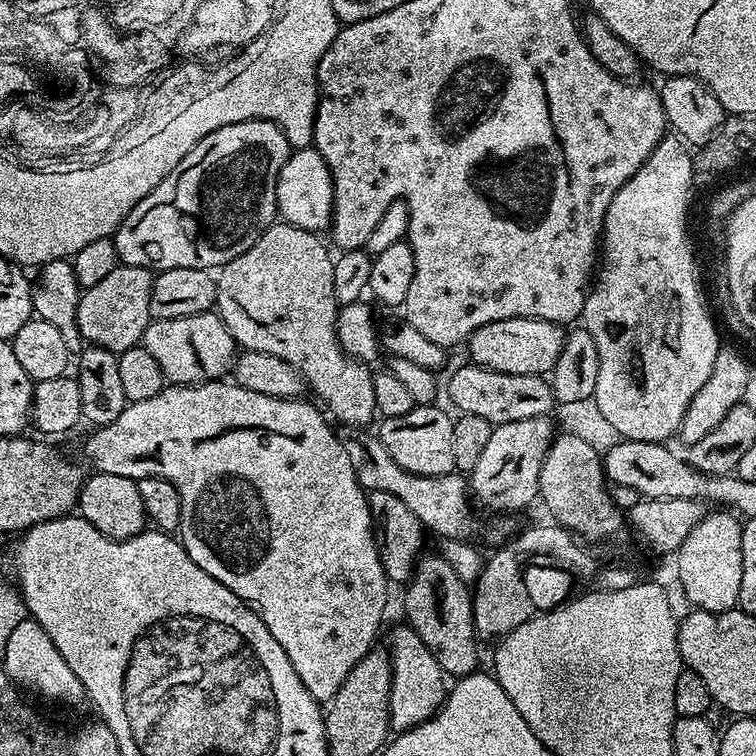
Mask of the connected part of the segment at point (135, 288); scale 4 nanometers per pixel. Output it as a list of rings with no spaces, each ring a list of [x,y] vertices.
[[[120,264],[102,282],[83,289],[77,308],[77,326],[80,336],[89,345],[122,353],[137,347],[143,341],[150,314],[150,290],[154,272],[151,268]]]

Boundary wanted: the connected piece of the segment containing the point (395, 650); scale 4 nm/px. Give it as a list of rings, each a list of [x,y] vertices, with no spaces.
[[[411,626],[403,627],[394,629],[388,642],[389,655],[392,657],[391,696],[388,703],[389,727],[397,733],[408,732],[436,715],[443,706],[449,690],[449,685],[444,684],[446,674],[438,658],[430,654],[426,642],[418,638]]]

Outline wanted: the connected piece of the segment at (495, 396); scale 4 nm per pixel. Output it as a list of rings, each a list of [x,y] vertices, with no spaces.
[[[465,362],[448,380],[448,396],[460,414],[478,414],[491,424],[522,422],[522,418],[538,418],[551,413],[554,397],[551,383],[544,376],[502,374],[493,368]]]

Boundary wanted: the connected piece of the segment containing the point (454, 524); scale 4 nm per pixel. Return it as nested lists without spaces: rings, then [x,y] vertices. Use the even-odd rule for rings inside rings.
[[[376,434],[354,441],[350,444],[350,452],[361,488],[368,492],[394,494],[401,502],[406,502],[406,510],[410,510],[429,533],[436,532],[437,537],[463,540],[468,536],[467,532],[472,528],[473,505],[470,503],[469,481],[461,473],[453,470],[441,476],[414,474],[390,458],[386,446],[382,446]]]

